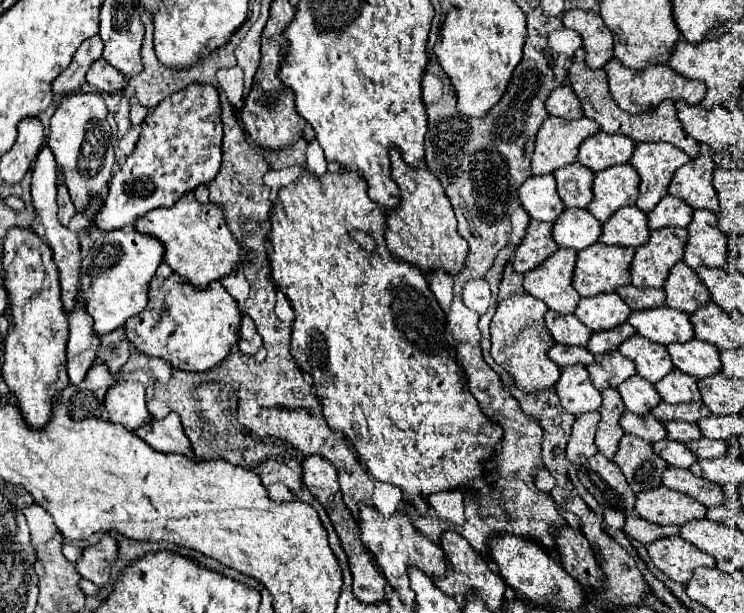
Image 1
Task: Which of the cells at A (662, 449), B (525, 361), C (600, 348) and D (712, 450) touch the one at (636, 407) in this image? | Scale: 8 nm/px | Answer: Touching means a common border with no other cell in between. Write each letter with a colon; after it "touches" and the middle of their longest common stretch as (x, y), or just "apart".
A: apart
B: apart
C: apart
D: apart

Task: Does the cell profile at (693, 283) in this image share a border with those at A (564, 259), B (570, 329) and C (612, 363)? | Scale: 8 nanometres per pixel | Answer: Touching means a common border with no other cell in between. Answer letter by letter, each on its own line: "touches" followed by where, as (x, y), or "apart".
A: apart
B: apart
C: apart

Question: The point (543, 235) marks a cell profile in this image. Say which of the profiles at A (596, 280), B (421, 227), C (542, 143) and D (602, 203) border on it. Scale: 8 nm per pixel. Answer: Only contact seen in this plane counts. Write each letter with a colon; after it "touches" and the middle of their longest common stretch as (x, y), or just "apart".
A: apart
B: apart
C: apart
D: apart

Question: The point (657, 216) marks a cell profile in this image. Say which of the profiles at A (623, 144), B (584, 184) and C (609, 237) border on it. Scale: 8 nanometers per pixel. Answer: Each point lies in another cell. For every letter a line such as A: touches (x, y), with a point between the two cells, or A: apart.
A: apart
B: apart
C: touches (647, 222)

